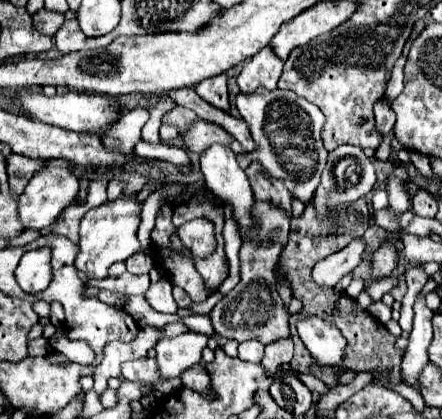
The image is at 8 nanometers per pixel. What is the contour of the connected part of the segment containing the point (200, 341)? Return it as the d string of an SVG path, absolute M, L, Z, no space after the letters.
M187 332L177 338L161 338L155 346L157 368L161 378L177 378L181 372L201 360L201 352L207 346L207 336Z

